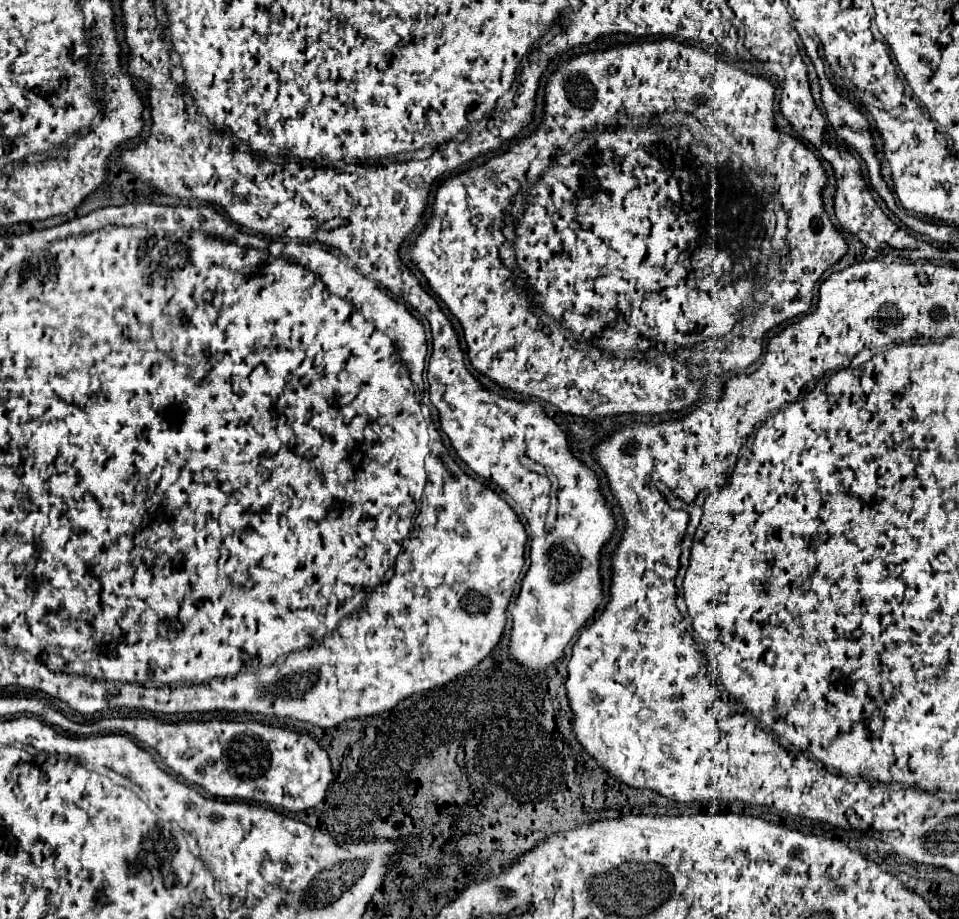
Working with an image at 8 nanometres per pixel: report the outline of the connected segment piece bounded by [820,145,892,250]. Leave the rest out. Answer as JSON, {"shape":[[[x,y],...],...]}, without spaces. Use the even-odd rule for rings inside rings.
{"shape":[[[826,145],[824,149],[820,149],[822,157],[826,161],[832,163],[834,167],[834,173],[836,173],[836,181],[838,181],[838,187],[836,187],[836,193],[834,193],[834,211],[836,211],[836,217],[842,225],[844,231],[852,233],[854,237],[858,237],[864,245],[868,245],[868,248],[879,250],[883,243],[891,246],[891,226],[888,227],[885,224],[884,211],[878,207],[876,199],[872,197],[872,191],[862,175],[862,169],[860,169],[860,163],[856,161],[856,157],[852,157],[846,149],[842,147],[830,147]]]}

